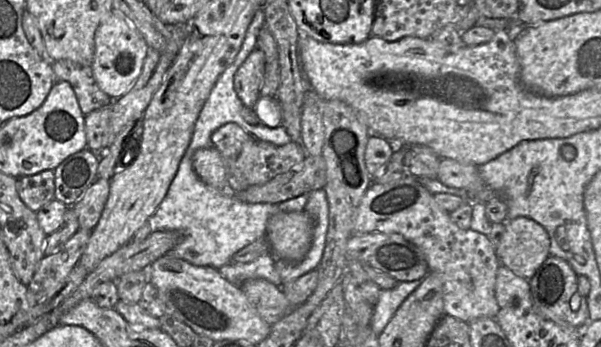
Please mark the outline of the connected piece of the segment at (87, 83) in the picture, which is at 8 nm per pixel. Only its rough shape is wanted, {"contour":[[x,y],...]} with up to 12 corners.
{"contour":[[54,61],[55,81],[71,85],[83,115],[111,106],[91,67]]}

